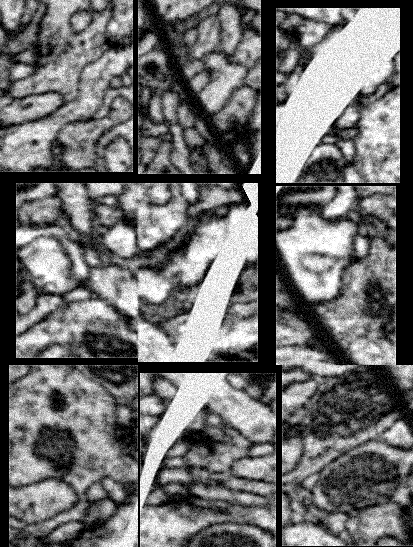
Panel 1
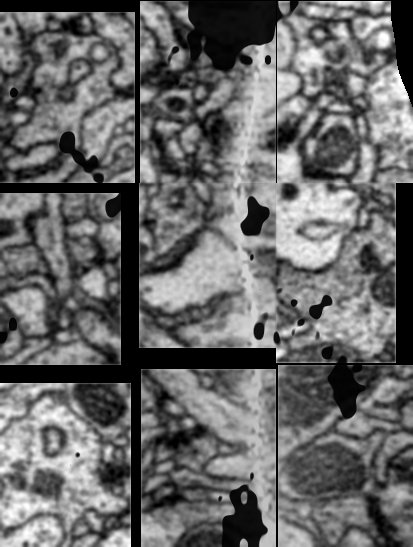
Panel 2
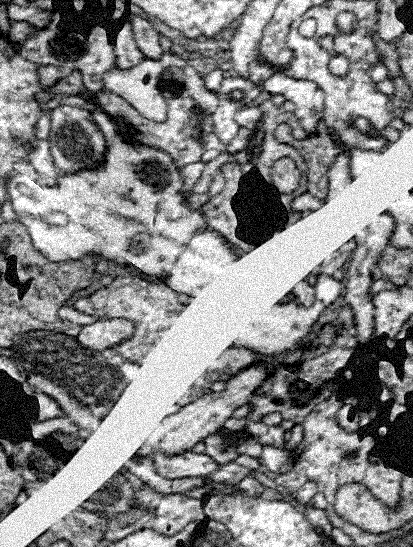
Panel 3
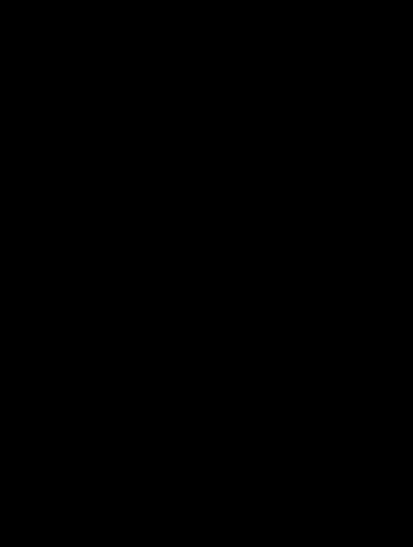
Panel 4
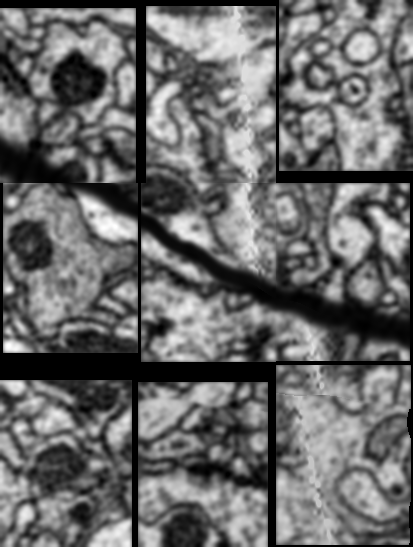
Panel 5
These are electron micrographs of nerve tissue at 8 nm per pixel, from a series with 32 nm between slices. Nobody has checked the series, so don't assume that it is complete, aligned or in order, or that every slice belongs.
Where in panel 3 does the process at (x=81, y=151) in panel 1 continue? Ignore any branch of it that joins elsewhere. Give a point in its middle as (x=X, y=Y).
(x=318, y=151)

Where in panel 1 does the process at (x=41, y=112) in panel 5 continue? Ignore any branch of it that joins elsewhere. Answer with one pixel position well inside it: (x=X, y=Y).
(x=348, y=120)

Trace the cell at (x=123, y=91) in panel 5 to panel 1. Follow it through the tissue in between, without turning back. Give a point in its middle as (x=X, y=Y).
(x=228, y=14)

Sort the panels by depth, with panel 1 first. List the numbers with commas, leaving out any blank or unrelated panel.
1, 2, 3, 5

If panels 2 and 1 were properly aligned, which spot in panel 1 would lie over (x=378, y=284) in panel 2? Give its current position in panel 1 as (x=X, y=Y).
(x=387, y=325)

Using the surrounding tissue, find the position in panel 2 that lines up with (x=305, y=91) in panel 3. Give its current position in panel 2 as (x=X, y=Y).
(x=102, y=116)

